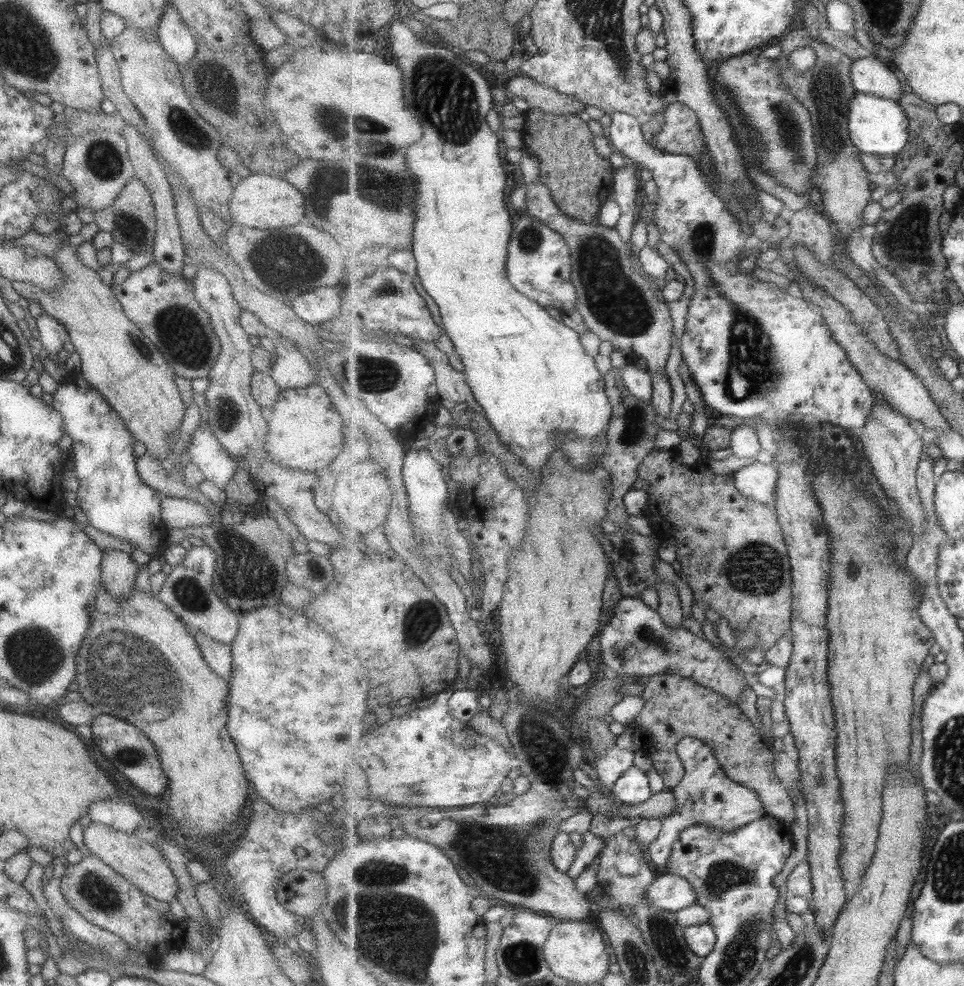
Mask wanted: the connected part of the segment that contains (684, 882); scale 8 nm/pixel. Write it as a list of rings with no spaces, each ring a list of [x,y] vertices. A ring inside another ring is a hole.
[[[672,874],[658,877],[647,896],[654,906],[674,913],[698,903],[696,888],[686,878]]]

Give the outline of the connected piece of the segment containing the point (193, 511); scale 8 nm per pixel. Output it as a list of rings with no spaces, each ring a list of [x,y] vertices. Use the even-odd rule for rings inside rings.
[[[164,496],[161,500],[162,520],[168,529],[183,529],[191,526],[208,526],[214,516],[206,505],[194,504],[192,500]]]

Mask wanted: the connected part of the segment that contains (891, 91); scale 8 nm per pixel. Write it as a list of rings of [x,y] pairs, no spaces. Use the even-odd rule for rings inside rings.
[[[874,56],[856,60],[852,77],[857,90],[864,94],[876,94],[900,101],[900,98],[910,91],[886,62]]]

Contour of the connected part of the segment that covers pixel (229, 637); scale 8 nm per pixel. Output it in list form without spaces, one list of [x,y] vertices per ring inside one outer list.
[[[205,544],[204,546],[193,546],[187,552],[186,562],[172,568],[172,572],[168,575],[166,581],[164,581],[162,589],[156,593],[156,596],[187,627],[190,626],[190,628],[202,632],[208,638],[214,638],[218,642],[222,641],[230,645],[234,638],[236,638],[236,634],[238,634],[242,612],[234,611],[214,591],[212,576],[216,568],[216,562],[216,552],[212,548]]]

